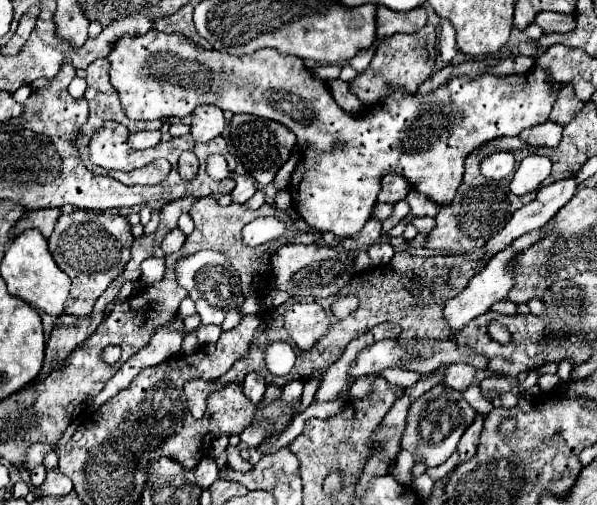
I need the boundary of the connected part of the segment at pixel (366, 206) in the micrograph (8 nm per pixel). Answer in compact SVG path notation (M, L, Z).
M153 29L147 35L119 39L109 53L109 61L111 85L119 93L121 107L129 119L183 119L191 115L197 105L211 103L223 111L251 113L289 127L289 131L293 131L297 137L297 145L301 147L301 159L291 175L289 185L293 207L309 227L321 233L331 231L339 237L357 235L357 231L361 231L369 221L385 173L397 173L405 177L415 191L427 195L437 205L451 203L449 199L455 197L455 191L463 179L465 157L491 139L519 135L527 127L545 123L557 99L557 91L563 87L563 83L553 81L545 69L533 65L533 69L529 69L525 75L479 75L477 79L465 79L465 75L461 75L437 87L437 91L431 91L429 95L407 95L407 91L391 91L381 103L373 105L367 115L349 115L333 101L325 81L313 77L299 57L283 55L275 49L261 49L253 55L237 57L229 53L207 51L185 35L167 35Z

